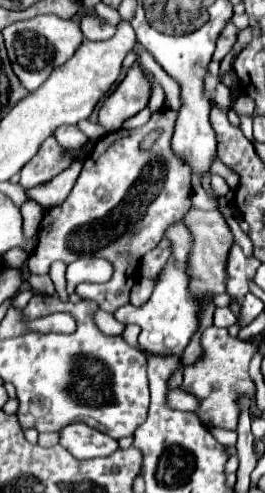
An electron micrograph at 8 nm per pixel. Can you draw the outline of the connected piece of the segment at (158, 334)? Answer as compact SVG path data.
M167 262L157 276L151 298L141 308L135 308L133 304L126 304L115 312L115 318L119 322L135 322L141 326L139 344L147 352L181 354L187 348L187 344L191 342L191 338L195 336L195 332L199 330L201 302L191 296L189 280L191 280L191 276L187 274L185 268L177 268L175 262Z

